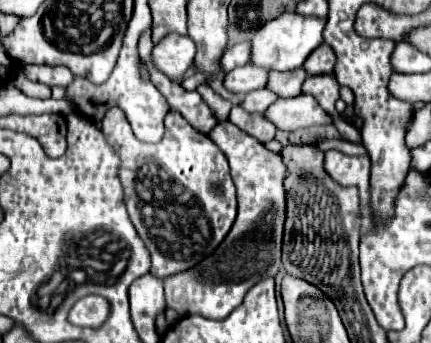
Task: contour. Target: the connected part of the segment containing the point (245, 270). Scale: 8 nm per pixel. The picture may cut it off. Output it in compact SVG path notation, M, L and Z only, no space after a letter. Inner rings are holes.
M228 120L218 122L218 126L208 132L208 138L212 138L228 158L238 192L238 216L224 242L202 264L164 280L164 296L166 308L176 310L180 316L200 314L222 320L242 304L246 292L256 282L274 278L282 270L280 252L286 218L284 178L288 176L288 168L280 154L270 152L262 142Z

